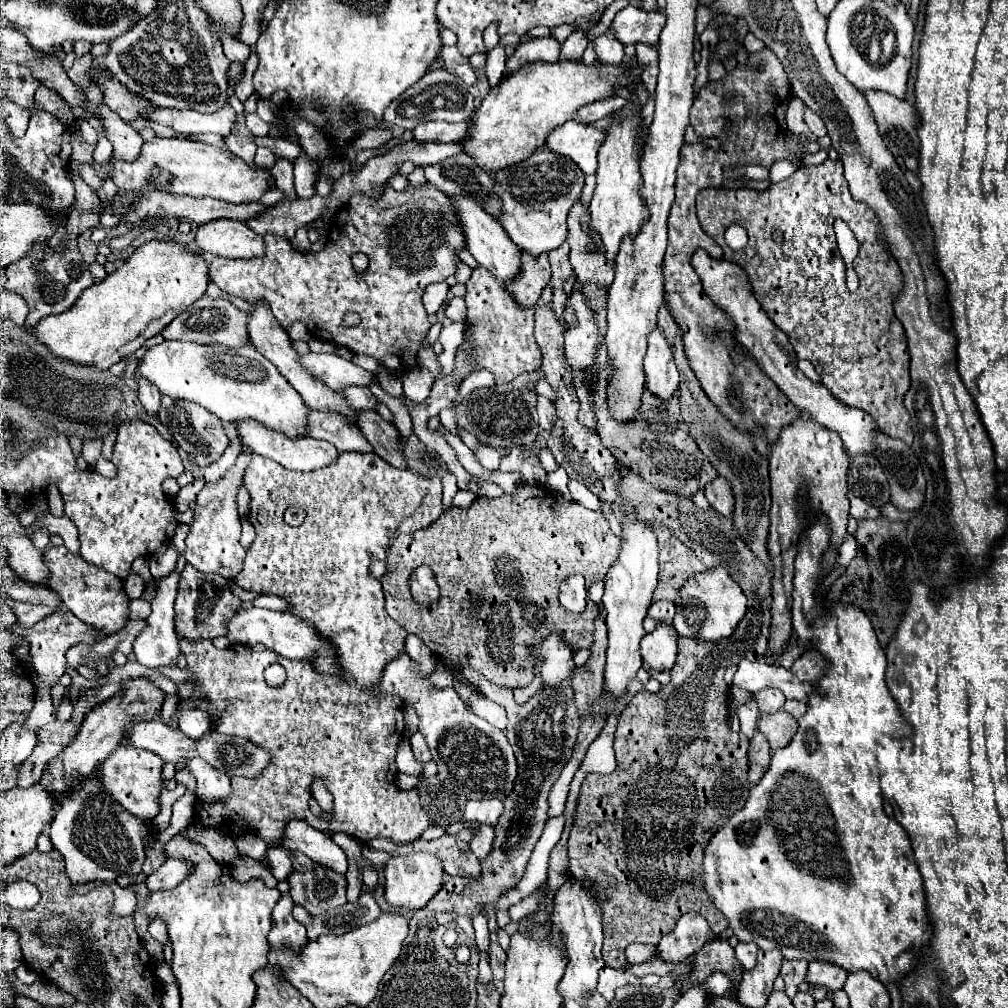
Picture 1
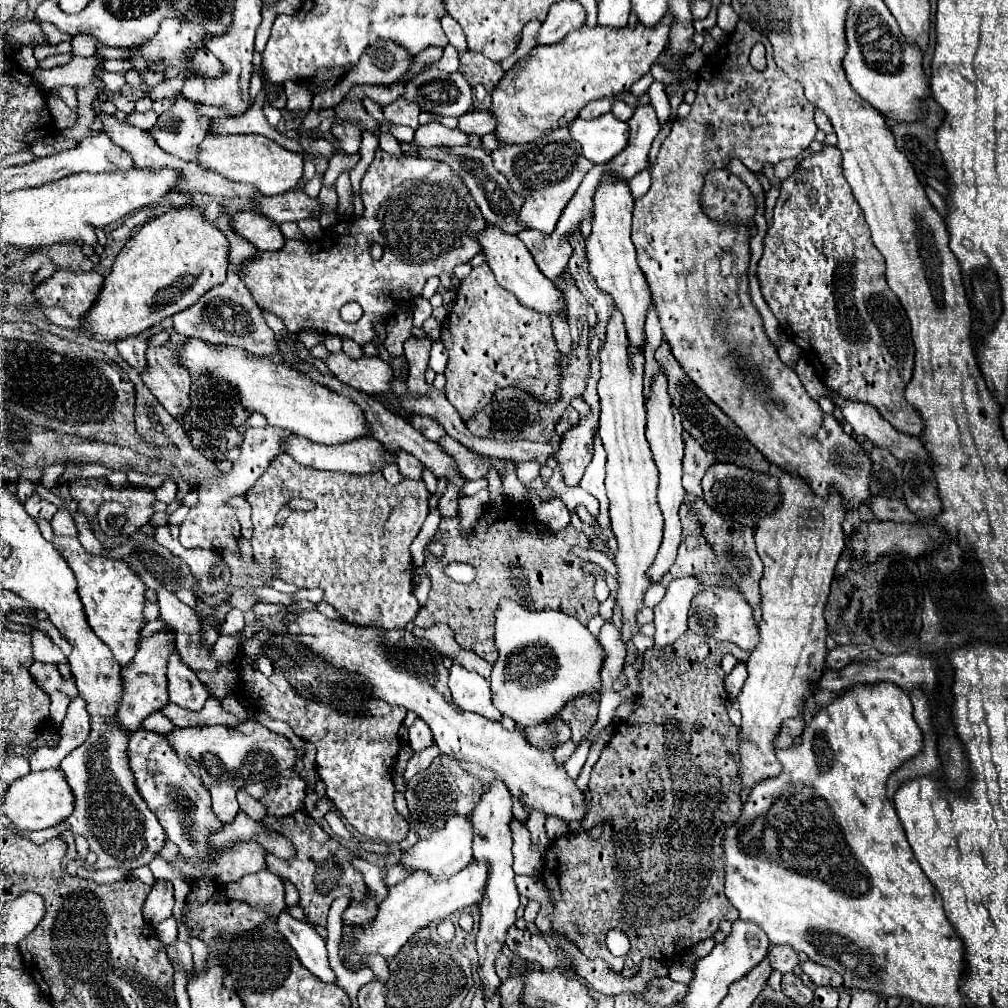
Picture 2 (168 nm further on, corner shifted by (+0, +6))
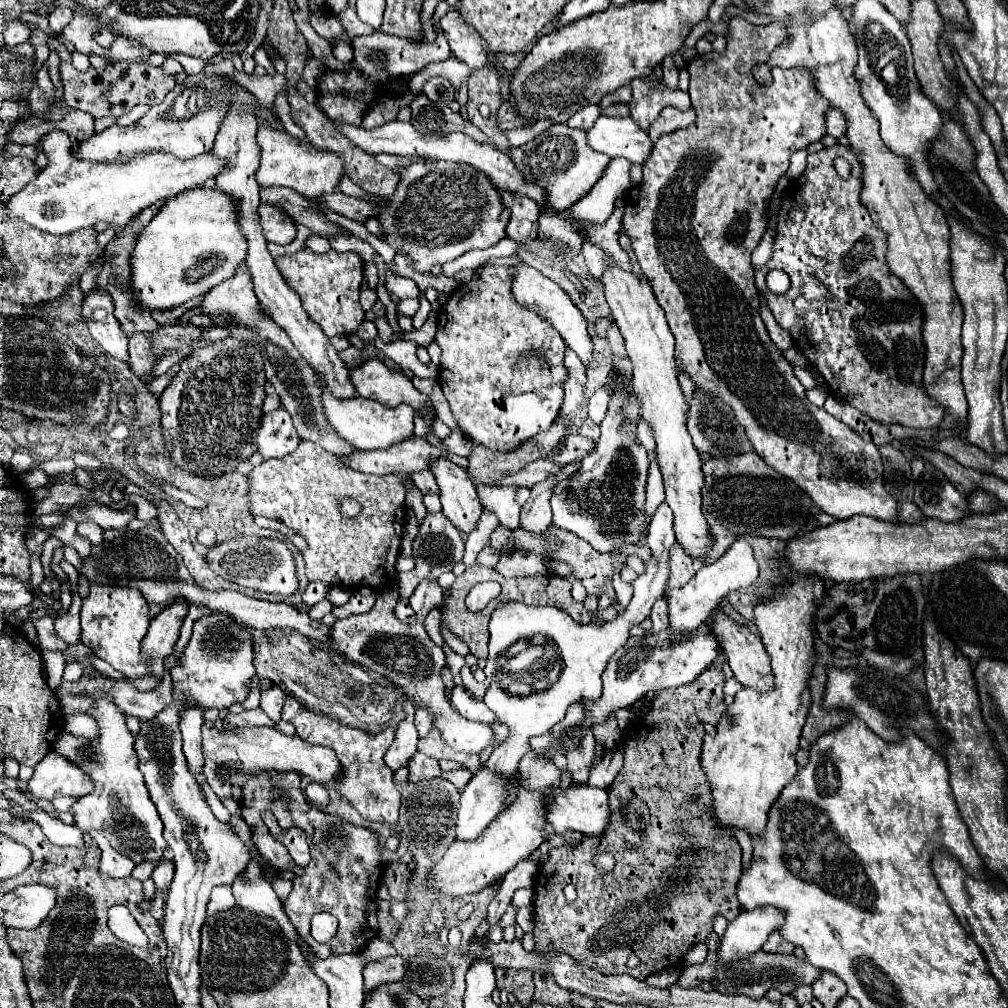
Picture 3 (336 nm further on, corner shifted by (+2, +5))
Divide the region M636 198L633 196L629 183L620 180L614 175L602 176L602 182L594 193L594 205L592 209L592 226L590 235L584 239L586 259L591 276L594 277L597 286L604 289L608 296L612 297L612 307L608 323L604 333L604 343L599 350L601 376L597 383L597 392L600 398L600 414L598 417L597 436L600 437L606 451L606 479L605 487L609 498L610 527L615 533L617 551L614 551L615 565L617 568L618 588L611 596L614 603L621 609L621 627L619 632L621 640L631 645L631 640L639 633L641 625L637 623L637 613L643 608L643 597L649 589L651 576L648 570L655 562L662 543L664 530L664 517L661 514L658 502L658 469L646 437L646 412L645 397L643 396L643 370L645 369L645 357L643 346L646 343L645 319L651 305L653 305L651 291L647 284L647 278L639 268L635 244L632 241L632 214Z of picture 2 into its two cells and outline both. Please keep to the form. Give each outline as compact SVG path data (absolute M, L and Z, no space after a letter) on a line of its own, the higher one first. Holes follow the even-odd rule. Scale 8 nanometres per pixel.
M614 175L602 176L602 182L598 185L594 193L594 205L592 209L592 226L590 235L584 239L584 248L586 259L588 260L588 269L591 276L594 277L597 286L604 289L608 296L612 297L614 306L620 309L624 319L627 338L631 343L631 351L636 352L642 349L646 343L645 335L645 319L646 314L651 305L653 305L651 291L647 284L647 278L643 271L639 268L635 244L632 241L632 214L636 198L633 196L629 183L625 180L620 180Z
M612 307L608 323L604 333L604 343L599 350L599 361L601 376L597 383L597 392L600 398L600 414L598 417L597 436L600 437L603 447L606 451L606 479L605 487L607 497L609 498L609 517L610 527L615 533L617 541L617 551L614 551L615 565L617 568L618 588L611 596L614 603L621 609L621 627L619 632L621 640L631 645L631 640L639 633L641 625L637 623L637 613L643 608L643 597L645 591L649 589L651 576L648 576L648 570L655 562L655 557L659 552L659 546L662 543L664 530L664 517L661 514L658 502L658 469L655 466L655 460L650 448L650 443L646 437L646 412L645 397L643 396L643 370L645 369L645 357L642 349L631 351L631 343L627 338L627 331L624 325L624 319L620 309Z

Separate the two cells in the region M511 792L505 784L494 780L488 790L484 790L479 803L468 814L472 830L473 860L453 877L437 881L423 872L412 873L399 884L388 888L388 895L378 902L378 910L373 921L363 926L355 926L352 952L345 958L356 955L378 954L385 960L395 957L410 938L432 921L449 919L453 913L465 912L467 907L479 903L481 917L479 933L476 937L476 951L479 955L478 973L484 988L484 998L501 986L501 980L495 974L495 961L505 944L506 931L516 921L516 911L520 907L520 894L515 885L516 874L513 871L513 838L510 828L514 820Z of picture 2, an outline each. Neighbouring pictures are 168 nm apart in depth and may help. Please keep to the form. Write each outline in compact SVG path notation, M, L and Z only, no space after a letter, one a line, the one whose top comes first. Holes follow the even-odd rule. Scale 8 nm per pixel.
M494 780L488 790L484 790L479 803L468 814L472 830L473 860L480 861L487 866L488 875L485 892L479 905L481 917L479 933L476 937L476 951L479 955L478 973L484 988L484 998L490 999L491 995L501 986L501 980L495 974L495 961L505 944L506 931L516 921L516 911L520 907L520 894L515 885L516 874L513 871L514 857L512 853L513 838L510 828L514 820L511 812L513 806L511 792L505 784Z
M471 860L467 867L445 881L437 881L423 872L412 873L399 884L388 888L388 895L378 902L378 910L373 921L363 926L355 926L355 943L352 952L347 952L345 958L351 954L378 954L385 960L390 960L412 936L418 935L418 932L432 921L445 921L453 913L463 913L467 907L479 903L485 892L487 875L487 866L476 860Z

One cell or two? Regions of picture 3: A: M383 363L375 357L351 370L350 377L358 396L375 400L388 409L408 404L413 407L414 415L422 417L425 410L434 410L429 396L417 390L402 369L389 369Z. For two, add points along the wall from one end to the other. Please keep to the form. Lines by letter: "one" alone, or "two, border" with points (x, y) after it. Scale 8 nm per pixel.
A: one

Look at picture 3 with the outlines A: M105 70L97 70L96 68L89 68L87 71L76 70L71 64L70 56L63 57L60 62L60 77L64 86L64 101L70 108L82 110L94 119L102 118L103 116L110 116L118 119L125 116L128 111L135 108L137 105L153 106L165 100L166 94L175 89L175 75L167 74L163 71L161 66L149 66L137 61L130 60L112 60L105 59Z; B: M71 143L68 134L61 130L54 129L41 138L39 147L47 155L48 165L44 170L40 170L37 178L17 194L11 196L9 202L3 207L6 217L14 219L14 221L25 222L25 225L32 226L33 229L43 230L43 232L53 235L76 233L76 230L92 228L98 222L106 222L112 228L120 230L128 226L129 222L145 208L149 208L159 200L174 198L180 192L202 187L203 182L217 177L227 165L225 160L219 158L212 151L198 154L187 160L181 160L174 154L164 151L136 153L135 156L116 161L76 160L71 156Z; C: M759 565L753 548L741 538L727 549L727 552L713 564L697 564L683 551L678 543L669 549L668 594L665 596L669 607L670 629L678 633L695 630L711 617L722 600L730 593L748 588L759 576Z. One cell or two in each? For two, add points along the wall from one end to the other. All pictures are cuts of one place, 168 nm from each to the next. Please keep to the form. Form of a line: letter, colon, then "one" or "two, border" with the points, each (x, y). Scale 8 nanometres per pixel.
A: one
B: one
C: two, border (698, 566), (694, 574), (681, 587), (668, 589)

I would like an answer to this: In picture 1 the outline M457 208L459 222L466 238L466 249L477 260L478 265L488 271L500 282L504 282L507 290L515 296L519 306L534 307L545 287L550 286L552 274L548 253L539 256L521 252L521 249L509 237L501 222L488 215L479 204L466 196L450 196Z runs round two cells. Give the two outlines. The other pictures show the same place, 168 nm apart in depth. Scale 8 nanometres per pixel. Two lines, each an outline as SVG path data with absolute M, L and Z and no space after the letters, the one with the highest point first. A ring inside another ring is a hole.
M450 196L457 208L459 222L466 238L466 249L477 260L478 265L488 271L500 282L514 281L521 271L521 249L509 237L501 222L488 215L479 204L466 196Z
M522 252L521 260L519 275L514 281L508 282L505 287L515 296L519 306L534 307L545 287L550 286L552 269L548 253L532 256L527 252Z

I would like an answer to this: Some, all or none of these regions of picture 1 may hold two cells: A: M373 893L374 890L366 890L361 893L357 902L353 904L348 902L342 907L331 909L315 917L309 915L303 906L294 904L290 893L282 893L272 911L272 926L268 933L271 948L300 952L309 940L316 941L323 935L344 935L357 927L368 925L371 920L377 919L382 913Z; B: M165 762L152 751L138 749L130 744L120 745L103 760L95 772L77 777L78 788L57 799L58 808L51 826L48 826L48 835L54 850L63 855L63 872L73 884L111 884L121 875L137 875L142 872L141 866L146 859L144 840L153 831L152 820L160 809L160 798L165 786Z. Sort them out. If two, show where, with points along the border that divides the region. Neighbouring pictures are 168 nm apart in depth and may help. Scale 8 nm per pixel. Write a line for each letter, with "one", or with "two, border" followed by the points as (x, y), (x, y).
A: two, border (294, 904), (291, 909), (292, 916), (304, 928), (309, 939)
B: two, border (99, 768), (100, 782), (110, 796), (135, 816), (151, 822)

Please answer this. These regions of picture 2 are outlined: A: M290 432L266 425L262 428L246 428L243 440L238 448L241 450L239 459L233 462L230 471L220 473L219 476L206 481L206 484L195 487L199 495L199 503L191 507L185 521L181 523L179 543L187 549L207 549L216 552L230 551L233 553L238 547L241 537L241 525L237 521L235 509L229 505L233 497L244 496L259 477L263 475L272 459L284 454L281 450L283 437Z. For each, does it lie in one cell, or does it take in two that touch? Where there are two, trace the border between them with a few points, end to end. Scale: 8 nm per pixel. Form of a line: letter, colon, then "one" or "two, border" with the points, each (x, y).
A: one

